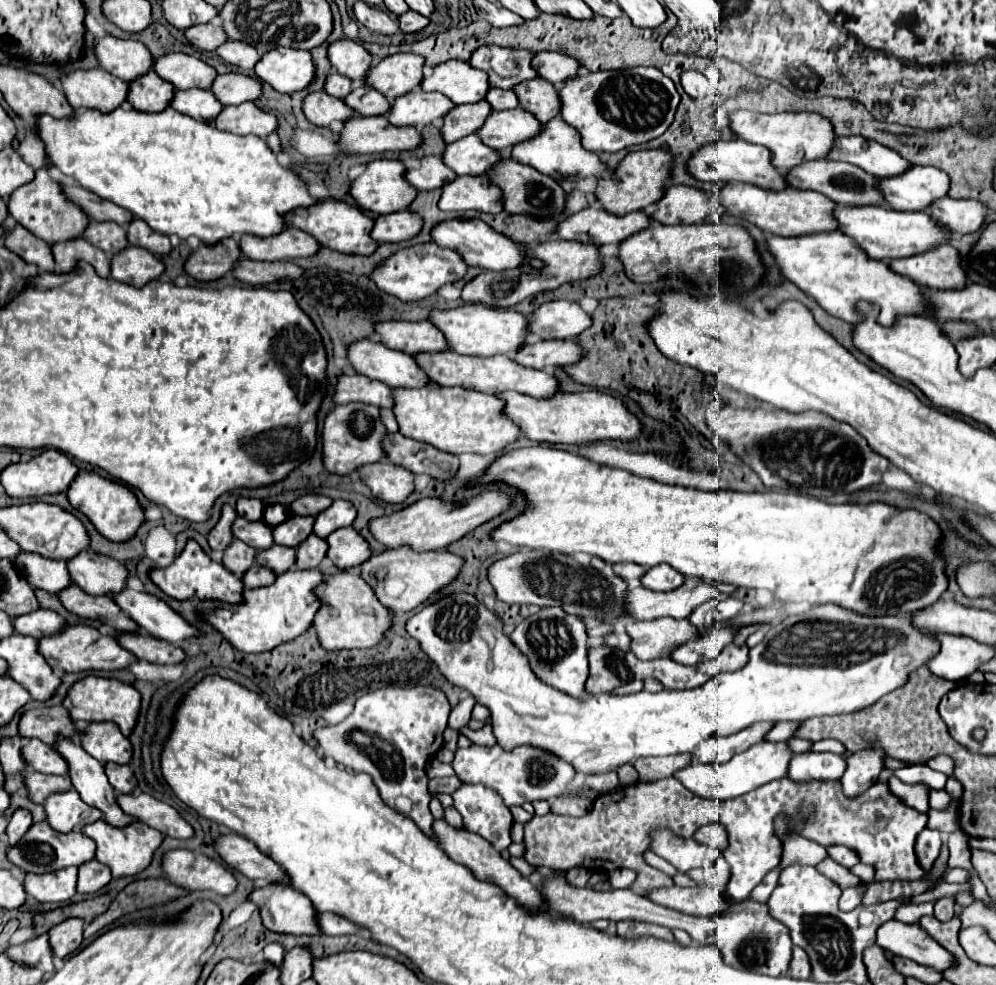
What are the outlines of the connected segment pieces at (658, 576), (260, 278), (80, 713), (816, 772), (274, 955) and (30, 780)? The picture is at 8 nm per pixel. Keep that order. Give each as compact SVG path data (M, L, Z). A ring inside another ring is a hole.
M655 565L653 569L649 569L643 577L641 577L641 583L643 587L651 589L651 591L671 591L671 589L677 589L683 585L683 575L673 569L671 565Z
M241 257L233 267L233 277L249 285L265 285L279 279L293 279L303 273L301 267L291 261L253 261Z
M87 675L71 685L71 689L67 691L61 705L67 709L75 727L83 727L91 721L113 721L121 727L121 731L125 735L129 735L135 721L137 721L141 695L131 685L127 685L119 679L105 679L105 677L97 677L97 675Z
M801 753L791 759L787 777L795 783L839 781L845 769L845 759L835 753Z
M269 943L263 949L263 955L267 961L273 961L273 965L281 965L283 963L283 955L285 955L285 947L281 943Z
M35 771L25 773L23 783L27 789L27 797L33 803L43 803L45 797L49 797L49 793L71 789L71 781L67 777L53 777L53 775L43 775Z

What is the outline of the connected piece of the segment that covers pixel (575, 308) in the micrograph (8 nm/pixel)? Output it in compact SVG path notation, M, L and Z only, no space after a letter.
M549 301L537 307L527 317L529 339L573 339L585 331L591 321L577 303L571 301Z

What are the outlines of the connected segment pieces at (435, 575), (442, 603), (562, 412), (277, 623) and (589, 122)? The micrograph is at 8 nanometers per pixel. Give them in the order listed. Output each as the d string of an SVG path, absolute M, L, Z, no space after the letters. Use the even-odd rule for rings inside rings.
M399 547L399 549L385 549L379 555L371 555L359 569L359 577L369 581L371 589L375 591L377 599L391 611L411 611L417 605L421 605L429 595L439 591L443 585L451 583L455 575L459 573L463 565L463 559L449 553L449 551L427 551L427 553L417 553L409 547Z
M457 593L457 595L445 595L441 599L437 599L435 603L427 605L425 609L421 609L419 613L415 613L407 625L405 625L407 633L419 641L419 647L421 651L437 665L439 673L449 681L453 683L455 687L459 689L465 689L469 691L475 701L479 705L485 705L489 709L489 721L491 721L491 727L493 727L493 735L497 739L497 743L505 749L505 751L511 751L515 747L521 747L521 745L531 745L531 747L537 747L537 749L543 749L567 763L573 765L575 771L579 773L609 773L611 769L617 769L621 765L627 765L631 761L637 761L641 757L653 757L653 755L675 755L675 753L693 753L693 749L697 749L699 741L703 741L705 737L711 737L711 735L733 735L741 729L747 729L751 727L753 723L759 723L759 721L771 721L771 723L779 723L779 721L805 721L809 717L821 717L821 715L839 715L839 713L851 713L855 709L863 709L871 703L875 703L879 697L883 697L885 693L901 687L905 683L905 677L915 669L915 667L921 667L925 665L925 661L929 661L929 657L937 651L937 643L935 641L925 641L925 637L921 637L921 633L917 633L917 629L913 625L909 625L909 615L897 615L897 617L875 617L875 615L861 615L861 613L853 613L845 607L839 607L839 605L819 605L819 607L813 607L811 611L807 613L801 613L801 615L791 615L787 617L785 621L781 621L779 625L771 627L765 635L765 639L751 649L749 653L749 663L733 673L719 673L717 677L713 677L713 681L709 681L709 685L701 685L697 689L691 689L691 691L669 691L669 689L663 689L659 693L649 693L649 691L639 691L639 693L633 693L633 695L615 695L615 693L599 693L599 695L585 695L585 697L571 697L559 689L553 689L551 685L545 685L531 669L529 661L525 659L525 653L521 653L513 641L503 633L503 621L501 617L495 613L495 611L489 611L475 595L471 593Z
M515 391L497 393L505 403L503 413L509 417L527 439L549 441L549 443L585 443L597 439L635 439L639 435L639 421L625 409L625 405L601 391L583 391L583 393L561 393L557 391L551 397L535 399Z
M317 569L285 571L277 575L277 579L271 585L245 589L241 603L217 603L215 607L213 601L199 601L197 611L201 611L205 621L213 625L223 635L223 639L229 641L229 645L233 645L237 651L265 653L285 641L291 641L293 637L301 635L311 627L315 611L319 609L319 601L313 595L313 587L321 581L323 575Z
M655 67L575 75L563 83L557 95L561 99L561 117L579 131L581 145L593 153L619 151L663 135L679 105L673 81Z

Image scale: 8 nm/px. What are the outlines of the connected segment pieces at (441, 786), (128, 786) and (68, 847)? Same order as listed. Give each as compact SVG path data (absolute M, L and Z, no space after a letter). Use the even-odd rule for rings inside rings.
M457 775L443 777L443 779L433 779L431 781L431 791L441 791L441 793L453 793L457 787L461 787L461 781Z
M107 763L105 765L105 773L109 777L109 783L111 787L117 791L117 793L131 793L137 785L137 779L131 771L129 765L117 765L117 763Z
M47 821L33 823L25 837L17 845L11 845L7 849L7 859L21 867L27 873L47 873L47 871L59 871L63 867L75 865L79 867L83 861L89 861L95 857L95 841L85 837L81 831L71 831L71 833L57 833Z

